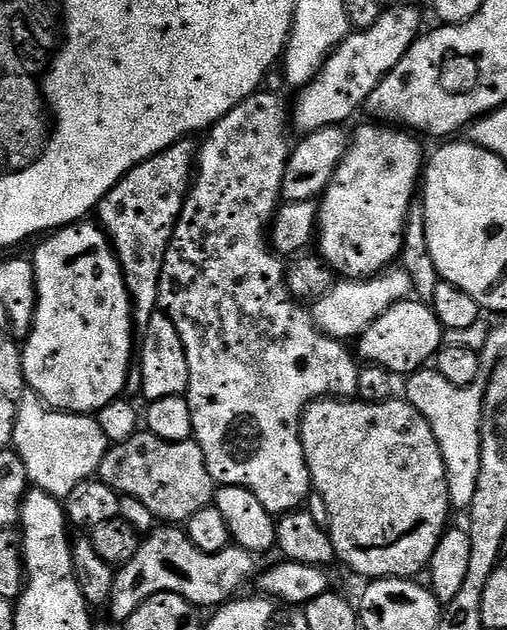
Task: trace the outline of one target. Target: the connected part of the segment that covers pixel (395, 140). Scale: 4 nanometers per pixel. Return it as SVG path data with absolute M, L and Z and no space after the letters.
M389 124L369 125L373 126L361 126L351 134L349 147L317 208L316 249L329 267L345 280L371 278L390 269L400 259L403 232L409 212L415 206L413 193L416 190L418 193L423 178L423 154L421 158L421 146L412 133Z

